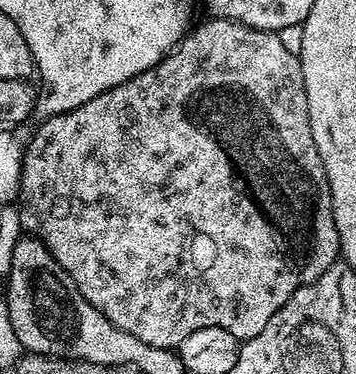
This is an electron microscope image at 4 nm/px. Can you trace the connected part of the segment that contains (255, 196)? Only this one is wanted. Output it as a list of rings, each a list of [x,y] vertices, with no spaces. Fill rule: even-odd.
[[[210,17],[206,19],[203,25],[197,25],[195,24],[186,36],[166,54],[163,61],[156,63],[156,67],[152,67],[148,71],[144,71],[92,99],[88,99],[88,103],[84,103],[72,111],[45,118],[39,124],[42,126],[34,134],[29,134],[26,142],[26,152],[22,154],[22,178],[18,183],[18,196],[16,198],[19,223],[22,224],[23,230],[29,236],[42,241],[47,251],[56,259],[56,263],[60,263],[62,270],[70,276],[71,281],[78,289],[78,294],[85,301],[92,303],[92,307],[96,307],[96,311],[100,311],[115,327],[128,331],[128,335],[136,335],[136,339],[148,343],[152,347],[171,351],[177,350],[192,332],[204,327],[223,328],[230,332],[234,338],[237,338],[239,342],[260,335],[260,331],[264,331],[264,327],[268,327],[268,319],[272,319],[272,315],[276,315],[276,311],[280,311],[280,307],[284,307],[284,303],[288,303],[288,299],[298,289],[299,285],[307,285],[316,279],[320,279],[320,275],[324,275],[324,271],[333,267],[340,257],[338,232],[336,231],[336,221],[332,215],[332,203],[330,202],[330,188],[326,182],[326,173],[322,169],[322,160],[316,151],[316,139],[312,139],[312,127],[308,119],[308,95],[304,91],[304,75],[302,74],[302,64],[298,61],[298,55],[292,54],[280,43],[277,32],[268,29],[253,29],[239,21],[229,21],[227,17]]]

